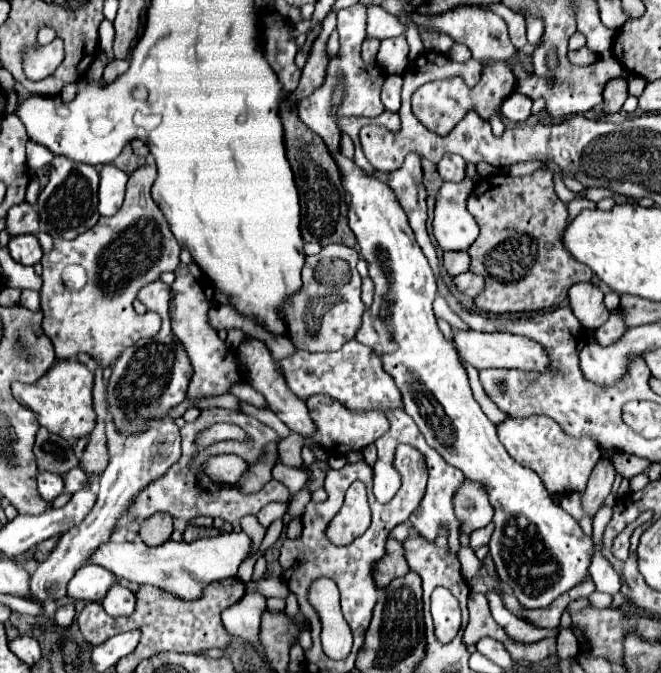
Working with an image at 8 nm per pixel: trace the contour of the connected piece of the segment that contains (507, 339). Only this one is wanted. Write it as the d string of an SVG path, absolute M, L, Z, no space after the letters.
M459 330L459 332L455 332L455 344L457 344L461 358L465 358L477 370L485 370L485 368L511 370L511 368L515 368L521 372L541 372L541 374L545 370L549 370L549 356L547 356L545 348L525 336L513 336L513 334L503 334L503 332L483 334L483 332L475 332L475 330L469 330L469 332Z

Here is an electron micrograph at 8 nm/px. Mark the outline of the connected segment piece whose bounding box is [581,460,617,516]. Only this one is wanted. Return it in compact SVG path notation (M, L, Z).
M599 460L595 464L589 484L585 488L585 496L581 496L583 508L587 510L589 516L595 516L597 510L601 508L601 502L611 494L611 486L613 486L615 476L617 476L617 470L611 460Z

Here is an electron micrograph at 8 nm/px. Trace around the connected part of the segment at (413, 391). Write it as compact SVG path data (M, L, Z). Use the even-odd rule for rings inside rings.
M335 152L333 158L339 166L345 188L345 198L349 206L349 226L357 238L361 256L369 264L369 278L375 284L375 300L367 310L369 316L363 316L363 326L357 332L357 340L381 354L385 370L393 376L397 388L405 398L405 412L415 420L427 444L433 446L445 458L445 462L463 470L467 478L481 480L487 486L489 502L495 510L495 530L489 542L489 554L495 562L503 586L509 588L525 608L549 606L559 594L575 588L577 584L589 578L593 540L581 530L573 516L569 516L559 504L555 504L541 478L533 470L517 464L505 452L497 438L495 424L483 414L481 406L475 402L473 392L469 388L467 372L459 362L459 354L455 346L451 346L443 338L433 316L433 300L437 296L435 274L425 254L417 246L407 216L403 214L393 190L379 178L361 170L355 164L355 160L343 156L341 152Z

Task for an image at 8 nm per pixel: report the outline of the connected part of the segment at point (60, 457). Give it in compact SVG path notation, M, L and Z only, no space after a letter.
M39 428L33 452L39 472L55 472L63 476L73 466L79 466L79 458L73 454L71 442L57 434L49 434L45 428Z

